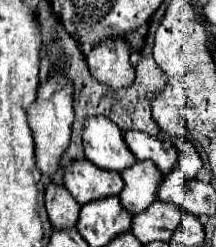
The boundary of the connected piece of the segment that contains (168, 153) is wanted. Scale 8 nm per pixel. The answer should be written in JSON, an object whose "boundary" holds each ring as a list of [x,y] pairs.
{"boundary":[[[131,129],[123,133],[123,139],[125,139],[127,147],[131,149],[131,153],[139,161],[151,159],[161,173],[169,173],[177,165],[179,155],[177,155],[171,141],[161,141],[161,139],[151,137],[143,131],[131,131]]]}

